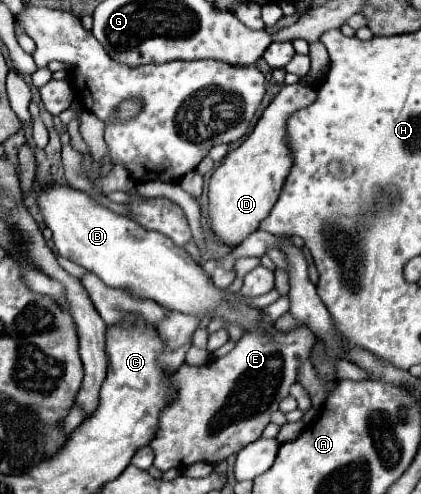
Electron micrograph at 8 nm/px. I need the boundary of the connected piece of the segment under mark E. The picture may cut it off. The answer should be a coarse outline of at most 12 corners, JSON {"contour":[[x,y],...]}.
{"contour":[[307,326],[243,334],[173,374],[153,466],[215,464],[261,438]]}

